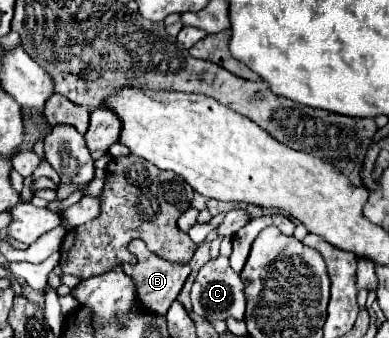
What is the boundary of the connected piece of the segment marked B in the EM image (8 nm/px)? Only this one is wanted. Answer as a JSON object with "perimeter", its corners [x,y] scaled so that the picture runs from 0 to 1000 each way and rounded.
{"perimeter":[[[337,713],[337,719],[332,719],[332,743],[347,749],[357,772],[352,772],[347,784],[332,784],[332,778],[326,778],[316,796],[347,825],[352,879],[357,879],[362,902],[368,902],[373,914],[393,920],[393,926],[424,932],[429,914],[434,914],[434,902],[455,885],[455,873],[460,873],[460,861],[465,861],[465,849],[470,849],[470,837],[476,837],[476,825],[481,825],[481,814],[491,808],[491,784],[486,784],[486,778],[465,784],[465,778],[424,772],[419,760],[404,760],[398,749],[388,749],[388,743],[373,731],[368,713]]]}

